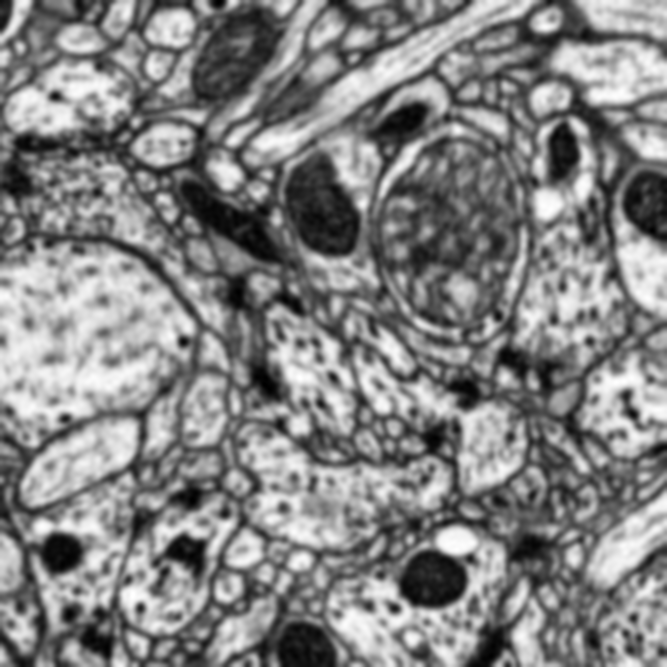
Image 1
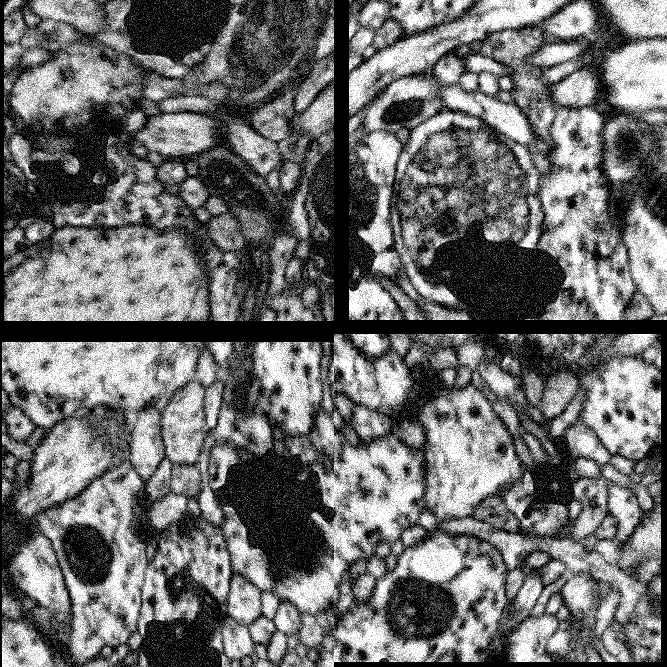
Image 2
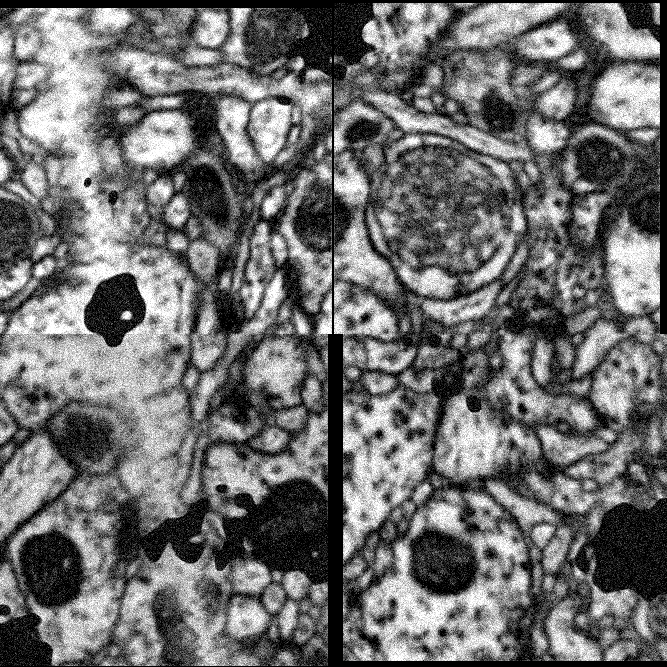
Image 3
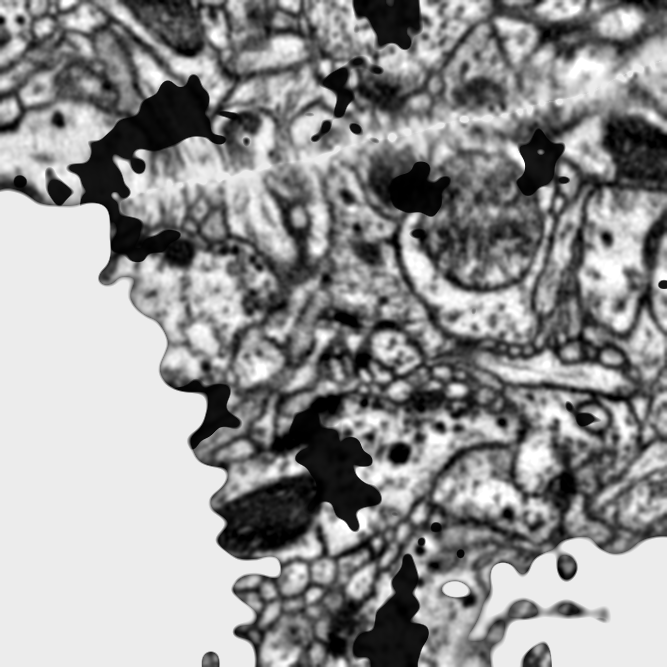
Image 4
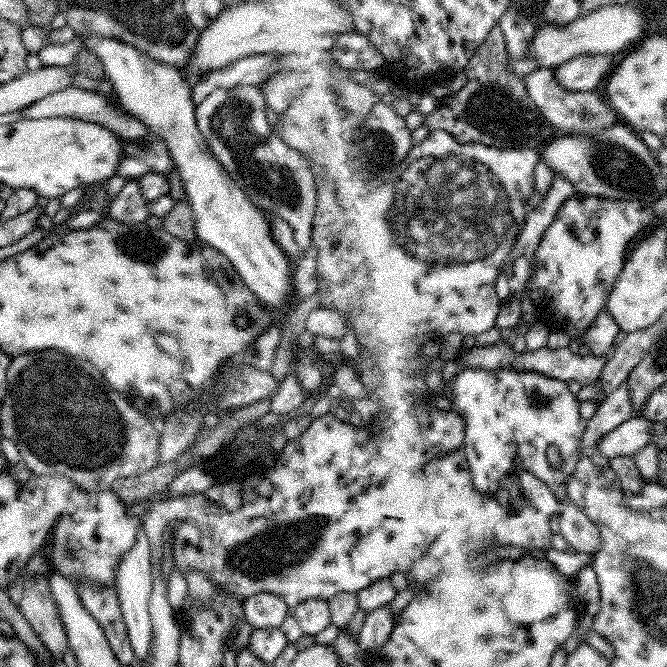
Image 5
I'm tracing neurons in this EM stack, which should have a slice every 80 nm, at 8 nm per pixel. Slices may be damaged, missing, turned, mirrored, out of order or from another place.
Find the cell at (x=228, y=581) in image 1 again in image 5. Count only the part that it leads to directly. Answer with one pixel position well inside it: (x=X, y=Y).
(x=265, y=643)

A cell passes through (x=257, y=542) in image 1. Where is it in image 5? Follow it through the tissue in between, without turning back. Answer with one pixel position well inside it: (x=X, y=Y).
(x=264, y=610)

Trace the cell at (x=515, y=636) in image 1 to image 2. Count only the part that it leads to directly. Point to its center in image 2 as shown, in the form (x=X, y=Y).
(x=526, y=644)

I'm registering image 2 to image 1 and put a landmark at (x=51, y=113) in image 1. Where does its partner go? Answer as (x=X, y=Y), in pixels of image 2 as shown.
(x=62, y=96)

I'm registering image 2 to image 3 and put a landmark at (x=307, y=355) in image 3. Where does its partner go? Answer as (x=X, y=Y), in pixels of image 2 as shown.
(x=319, y=371)

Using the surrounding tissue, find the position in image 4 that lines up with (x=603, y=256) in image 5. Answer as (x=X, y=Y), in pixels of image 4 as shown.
(x=632, y=255)

